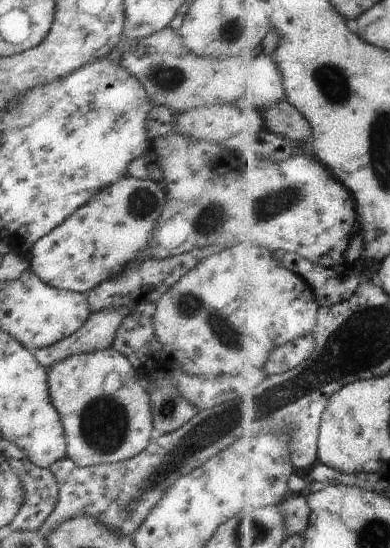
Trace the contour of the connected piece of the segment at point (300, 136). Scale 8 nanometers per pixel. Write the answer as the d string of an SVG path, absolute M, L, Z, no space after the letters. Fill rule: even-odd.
M280 99L269 109L261 111L265 114L266 128L291 140L305 141L313 136L314 130L305 115L286 99Z

